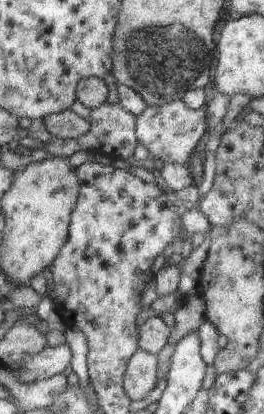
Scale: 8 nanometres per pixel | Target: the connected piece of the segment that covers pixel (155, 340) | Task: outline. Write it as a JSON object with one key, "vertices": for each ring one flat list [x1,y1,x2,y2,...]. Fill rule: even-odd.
{"vertices":[[148,313,138,323,138,346,146,352,157,355,168,342,171,328,161,317]]}

